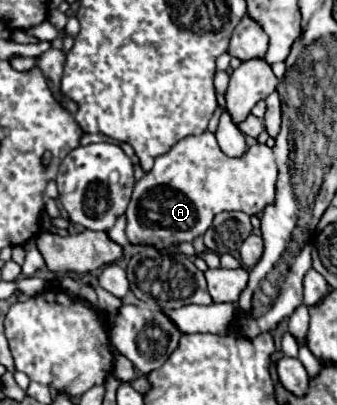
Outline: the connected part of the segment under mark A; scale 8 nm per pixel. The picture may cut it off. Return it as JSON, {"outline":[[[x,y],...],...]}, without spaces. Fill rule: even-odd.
{"outline":[[[202,132],[200,136],[190,136],[174,144],[166,154],[160,154],[150,172],[136,182],[132,200],[128,204],[126,216],[126,236],[132,244],[150,244],[156,248],[178,246],[182,242],[192,242],[204,234],[218,212],[224,210],[242,210],[246,214],[258,214],[268,204],[274,202],[274,184],[276,184],[276,162],[272,148],[266,144],[254,144],[242,158],[230,158],[220,149],[214,134]]]}

